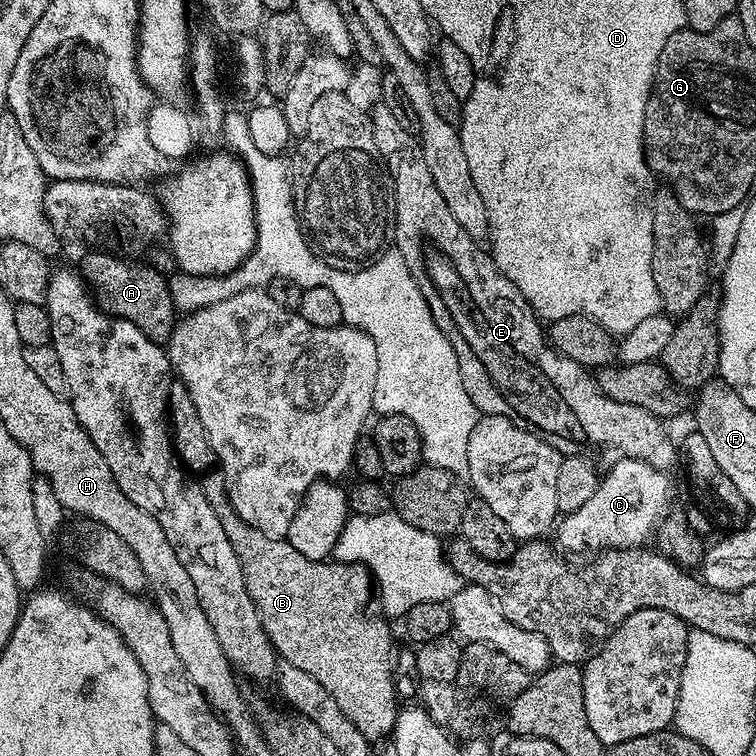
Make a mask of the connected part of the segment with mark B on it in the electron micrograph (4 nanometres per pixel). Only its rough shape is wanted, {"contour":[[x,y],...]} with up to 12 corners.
{"contour":[[203,481],[268,641],[368,741],[398,711],[363,564],[311,560]]}

